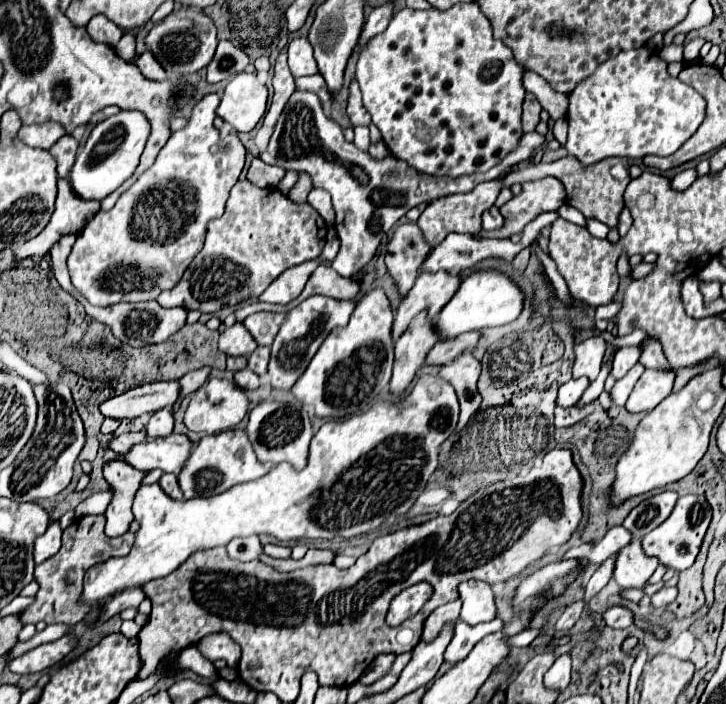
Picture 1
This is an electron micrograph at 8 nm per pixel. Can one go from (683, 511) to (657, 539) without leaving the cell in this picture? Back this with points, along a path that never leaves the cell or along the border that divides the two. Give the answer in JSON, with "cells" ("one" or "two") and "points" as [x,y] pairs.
{"cells":"one","points":[[674,528]]}

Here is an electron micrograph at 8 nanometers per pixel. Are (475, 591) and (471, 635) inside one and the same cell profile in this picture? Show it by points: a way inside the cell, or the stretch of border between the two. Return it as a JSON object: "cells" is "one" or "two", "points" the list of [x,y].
{"cells":"two","points":[[459,620],[467,622],[471,625],[476,625],[484,622],[490,622],[490,620],[494,620],[494,618],[497,618]]}

